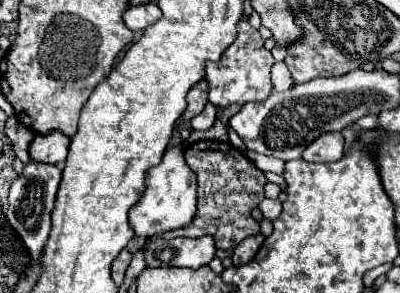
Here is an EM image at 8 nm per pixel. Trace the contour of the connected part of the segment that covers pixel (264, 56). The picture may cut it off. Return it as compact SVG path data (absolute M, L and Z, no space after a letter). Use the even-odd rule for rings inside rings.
M241 16L237 24L237 38L235 42L223 52L219 62L207 62L205 66L205 80L209 84L209 102L217 108L225 108L229 104L243 106L251 100L265 100L271 90L271 66L273 66L273 54L263 46L261 34L249 24L247 16Z

